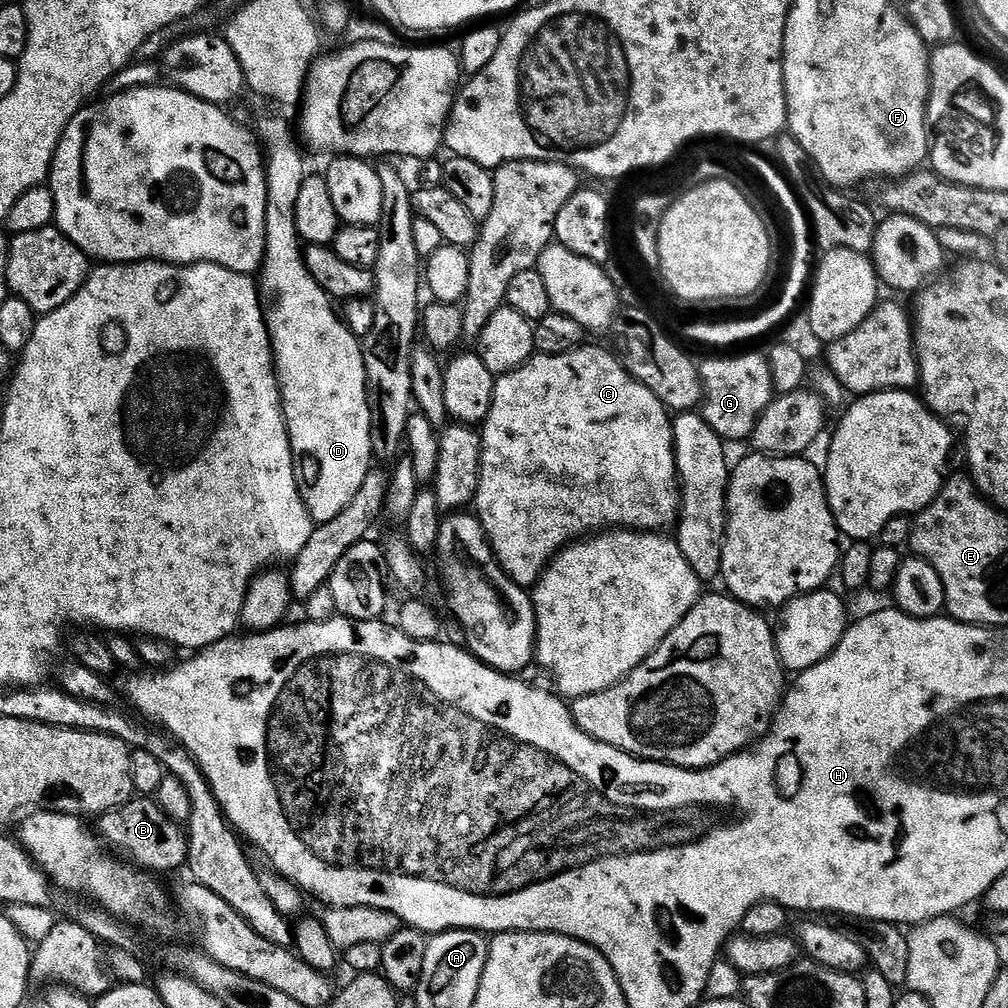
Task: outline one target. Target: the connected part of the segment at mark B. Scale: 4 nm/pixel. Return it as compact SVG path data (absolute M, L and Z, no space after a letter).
M133 798L120 808L111 808L108 812L103 813L99 820L99 835L109 845L112 843L114 847L121 848L125 852L123 853L125 857L133 856L133 858L128 858L135 861L141 869L157 868L163 874L168 874L173 869L178 869L186 864L188 837L185 829L171 816L166 815L155 799Z

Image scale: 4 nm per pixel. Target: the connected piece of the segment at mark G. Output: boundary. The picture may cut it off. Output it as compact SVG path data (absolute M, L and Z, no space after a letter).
M744 352L741 356L716 356L713 360L700 360L700 383L702 385L702 415L705 422L725 441L747 441L756 428L756 419L762 415L774 399L772 375L768 357L761 352Z

